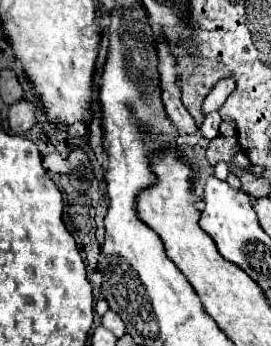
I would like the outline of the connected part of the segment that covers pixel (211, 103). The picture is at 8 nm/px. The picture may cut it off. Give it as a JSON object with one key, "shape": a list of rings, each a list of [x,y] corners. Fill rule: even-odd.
{"shape":[[[228,77],[228,79],[222,79],[212,91],[210,91],[210,95],[206,97],[206,101],[202,103],[202,109],[204,109],[204,113],[212,113],[212,111],[218,111],[220,107],[222,107],[222,103],[226,101],[226,97],[232,93],[236,89],[236,83],[234,83],[234,79],[232,77]]]}

